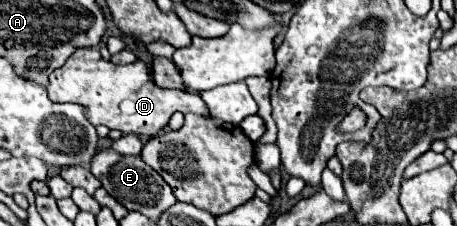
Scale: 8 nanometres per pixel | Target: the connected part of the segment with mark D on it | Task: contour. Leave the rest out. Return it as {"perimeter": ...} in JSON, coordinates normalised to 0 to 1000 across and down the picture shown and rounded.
{"perimeter":[[[210,212],[166,221],[136,301],[118,310],[105,372],[105,425],[114,451],[162,451],[188,469],[193,531],[206,558],[228,549],[236,566],[254,566],[271,593],[298,602],[341,602],[368,549],[381,496],[420,496],[451,513],[446,451],[433,416],[346,389],[328,354],[328,310],[319,274],[302,265],[293,283],[254,292],[223,265]]]}

